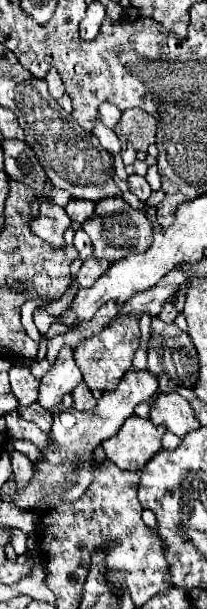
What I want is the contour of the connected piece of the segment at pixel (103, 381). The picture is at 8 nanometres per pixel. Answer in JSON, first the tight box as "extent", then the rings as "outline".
{"extent":[75,316,139,390],"outline":[[[121,316],[113,320],[103,332],[97,336],[81,342],[81,346],[75,352],[75,362],[79,370],[83,372],[83,382],[89,386],[89,390],[113,390],[125,376],[125,372],[131,368],[133,356],[139,348],[139,322],[133,316]]]}

